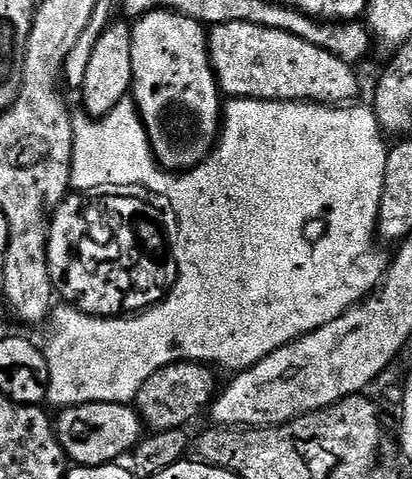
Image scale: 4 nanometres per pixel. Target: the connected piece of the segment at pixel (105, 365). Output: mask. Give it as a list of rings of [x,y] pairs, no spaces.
[[[127,97],[120,101],[120,105],[116,105],[116,109],[112,109],[112,113],[108,113],[103,119],[91,119],[89,117],[78,117],[74,120],[74,156],[72,157],[72,165],[70,166],[70,186],[78,193],[94,193],[99,189],[134,189],[130,187],[143,187],[146,191],[151,191],[154,195],[159,195],[162,199],[167,199],[170,202],[170,207],[174,210],[174,215],[178,218],[178,240],[173,240],[172,250],[174,259],[178,263],[178,279],[174,283],[174,287],[169,295],[162,300],[161,303],[141,312],[131,314],[129,317],[95,317],[86,314],[85,311],[77,309],[66,309],[62,315],[62,324],[58,327],[58,332],[54,335],[54,340],[50,344],[45,344],[44,354],[48,361],[48,377],[50,384],[48,385],[47,400],[52,404],[55,403],[55,408],[61,409],[64,407],[75,407],[76,405],[84,405],[85,403],[125,403],[133,404],[138,397],[140,385],[144,385],[144,381],[148,381],[148,377],[152,377],[152,373],[156,373],[161,367],[166,367],[169,363],[185,363],[187,361],[197,361],[207,365],[215,365],[219,363],[222,367],[227,367],[230,373],[245,371],[247,367],[254,367],[261,359],[271,355],[276,349],[280,349],[284,345],[294,342],[302,336],[312,333],[316,329],[320,329],[324,325],[328,325],[332,321],[336,321],[336,317],[340,317],[350,308],[358,306],[359,303],[370,298],[374,294],[376,288],[381,284],[386,269],[388,266],[387,256],[382,256],[382,251],[379,240],[376,238],[378,230],[378,214],[380,213],[380,203],[382,201],[382,190],[384,189],[384,177],[386,176],[386,152],[388,150],[387,140],[384,138],[384,132],[378,123],[378,118],[375,117],[373,110],[369,106],[358,107],[359,105],[338,105],[329,106],[327,109],[320,109],[316,103],[270,103],[266,99],[240,99],[237,97],[231,98],[224,107],[224,118],[222,120],[222,130],[220,138],[213,151],[205,159],[200,166],[191,167],[189,171],[181,173],[171,173],[165,167],[158,166],[158,160],[154,157],[154,150],[150,148],[150,139],[146,136],[146,126],[142,124],[142,118],[138,115],[138,109],[134,106],[133,98]]]

